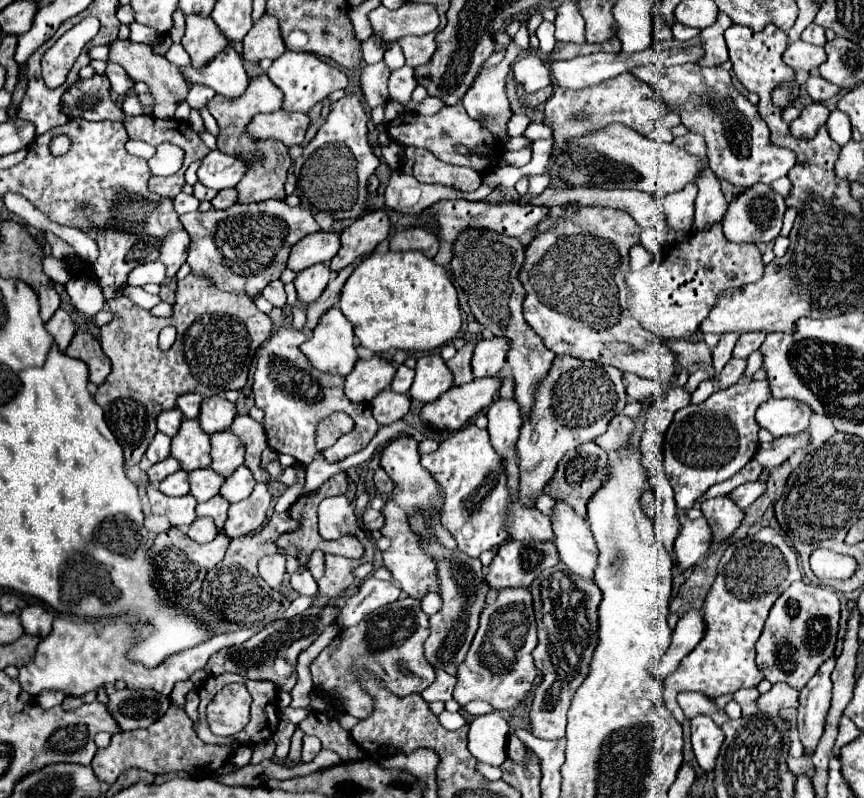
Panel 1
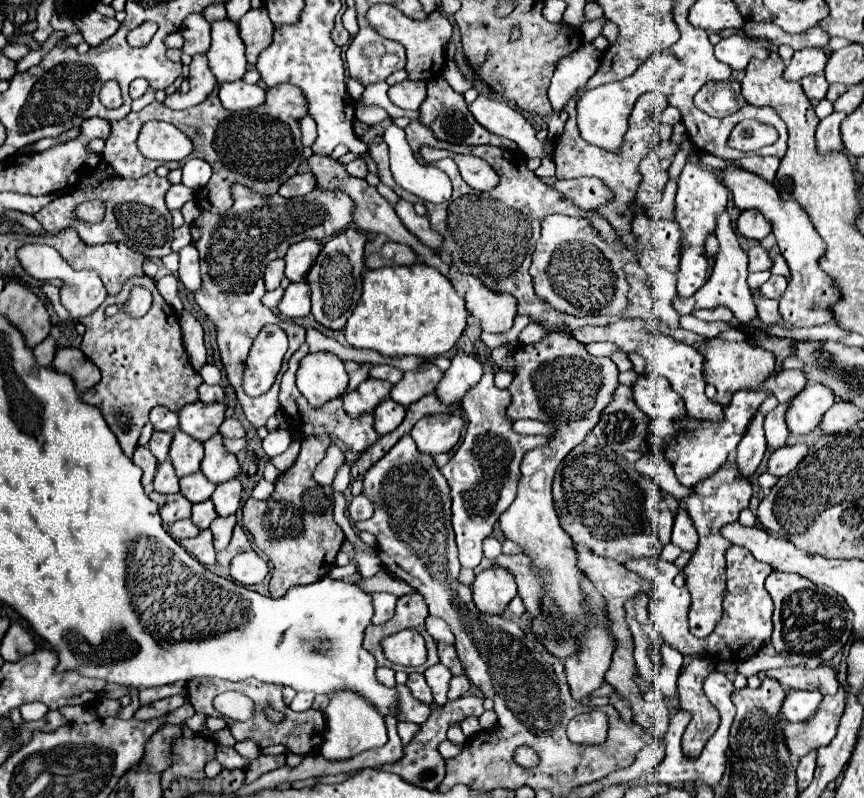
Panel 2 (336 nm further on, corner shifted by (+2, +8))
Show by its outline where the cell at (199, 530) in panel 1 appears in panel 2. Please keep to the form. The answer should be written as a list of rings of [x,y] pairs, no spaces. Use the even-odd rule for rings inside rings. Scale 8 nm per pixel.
[[[179,520],[179,522],[175,522],[169,530],[171,530],[171,534],[173,534],[177,540],[193,538],[193,536],[199,534],[199,528],[197,528],[191,520]]]

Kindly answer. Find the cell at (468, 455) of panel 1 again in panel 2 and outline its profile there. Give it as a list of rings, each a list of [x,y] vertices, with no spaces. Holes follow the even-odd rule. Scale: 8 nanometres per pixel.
[[[475,352],[475,358],[483,364],[483,378],[477,388],[471,388],[461,402],[463,412],[469,418],[465,438],[457,448],[455,456],[441,468],[441,474],[447,478],[453,496],[453,530],[457,536],[459,562],[463,568],[475,568],[483,558],[481,542],[491,536],[495,522],[509,508],[517,496],[519,482],[519,464],[525,452],[533,448],[547,446],[553,436],[523,436],[517,434],[511,426],[511,420],[505,416],[505,410],[511,402],[509,390],[499,390],[493,382],[495,366],[487,360],[485,354]]]

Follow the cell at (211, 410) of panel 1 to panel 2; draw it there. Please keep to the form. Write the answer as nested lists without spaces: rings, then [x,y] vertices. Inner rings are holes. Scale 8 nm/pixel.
[[[193,402],[185,404],[179,412],[179,428],[201,440],[207,442],[211,436],[219,432],[219,426],[225,420],[225,406],[223,404],[203,404],[203,402]]]

